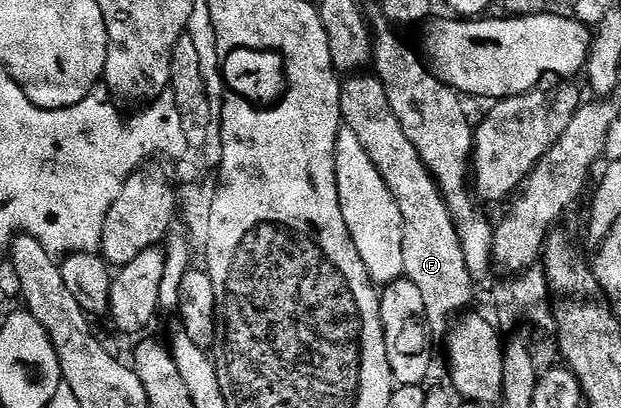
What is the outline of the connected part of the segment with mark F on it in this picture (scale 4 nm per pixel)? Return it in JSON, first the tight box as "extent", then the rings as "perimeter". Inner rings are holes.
{"extent":[340,73,476,336],"perimeter":[[[351,73],[340,82],[342,126],[353,129],[361,149],[369,153],[369,161],[381,173],[391,196],[395,198],[397,209],[401,209],[403,222],[403,244],[405,253],[403,273],[406,279],[417,285],[421,298],[425,300],[425,317],[431,326],[432,336],[446,336],[453,320],[466,312],[475,295],[476,280],[471,278],[465,265],[465,253],[461,249],[461,237],[455,228],[447,203],[439,192],[439,185],[427,166],[421,161],[413,141],[405,137],[397,113],[385,97],[385,85],[374,73]]]}

